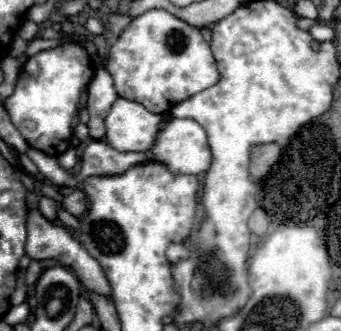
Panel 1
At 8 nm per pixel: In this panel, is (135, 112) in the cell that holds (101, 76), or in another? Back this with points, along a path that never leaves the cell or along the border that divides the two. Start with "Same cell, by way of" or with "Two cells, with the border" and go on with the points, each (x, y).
Two cells, with the border (105, 139), (105, 119), (112, 104), (119, 97)

